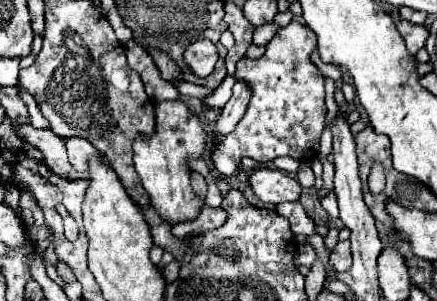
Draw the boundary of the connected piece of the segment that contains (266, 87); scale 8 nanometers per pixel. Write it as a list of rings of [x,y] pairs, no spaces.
[[[292,20],[286,28],[280,28],[268,42],[266,54],[262,58],[242,58],[238,62],[236,78],[248,82],[248,86],[252,88],[252,100],[244,118],[212,152],[212,160],[220,174],[232,176],[242,158],[270,162],[280,156],[290,156],[294,160],[310,160],[312,156],[318,156],[326,104],[324,76],[310,60],[310,52],[314,48],[316,34],[312,34],[308,26]]]

